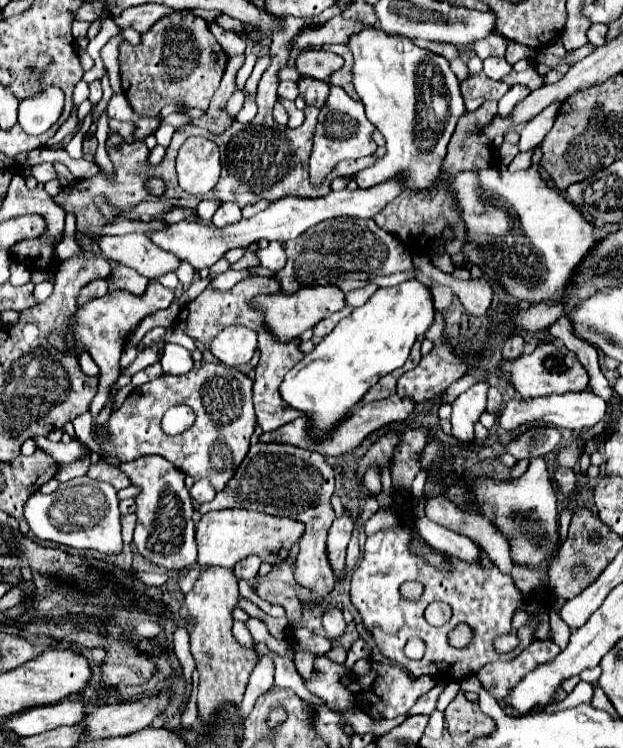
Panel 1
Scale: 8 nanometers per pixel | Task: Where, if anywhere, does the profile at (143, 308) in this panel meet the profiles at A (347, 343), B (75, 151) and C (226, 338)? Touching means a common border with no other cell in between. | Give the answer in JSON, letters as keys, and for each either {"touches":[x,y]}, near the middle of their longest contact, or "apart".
{"A":"apart","B":"apart","C":"apart"}

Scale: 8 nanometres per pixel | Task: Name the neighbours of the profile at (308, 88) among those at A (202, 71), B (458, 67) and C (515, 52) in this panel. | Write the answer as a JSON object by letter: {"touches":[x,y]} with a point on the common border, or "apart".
{"A":"apart","B":"apart","C":"apart"}

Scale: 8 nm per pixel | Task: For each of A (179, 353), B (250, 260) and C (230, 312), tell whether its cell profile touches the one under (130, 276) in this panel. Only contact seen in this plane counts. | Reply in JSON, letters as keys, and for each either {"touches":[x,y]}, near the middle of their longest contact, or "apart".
{"A":"apart","B":"apart","C":"apart"}

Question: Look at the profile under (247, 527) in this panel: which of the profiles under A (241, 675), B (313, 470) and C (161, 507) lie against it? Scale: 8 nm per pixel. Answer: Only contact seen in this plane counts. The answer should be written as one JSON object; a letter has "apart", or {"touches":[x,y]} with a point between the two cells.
{"A":{"touches":[219,565]},"B":{"touches":[263,513]},"C":{"touches":[195,541]}}

